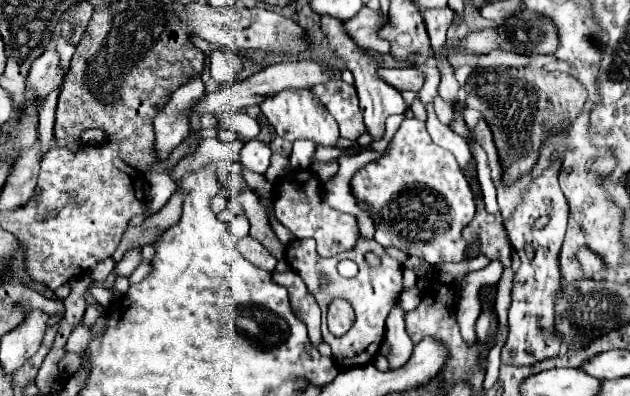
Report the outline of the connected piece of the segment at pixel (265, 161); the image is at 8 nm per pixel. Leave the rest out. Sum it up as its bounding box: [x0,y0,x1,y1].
[240,139,272,175]

